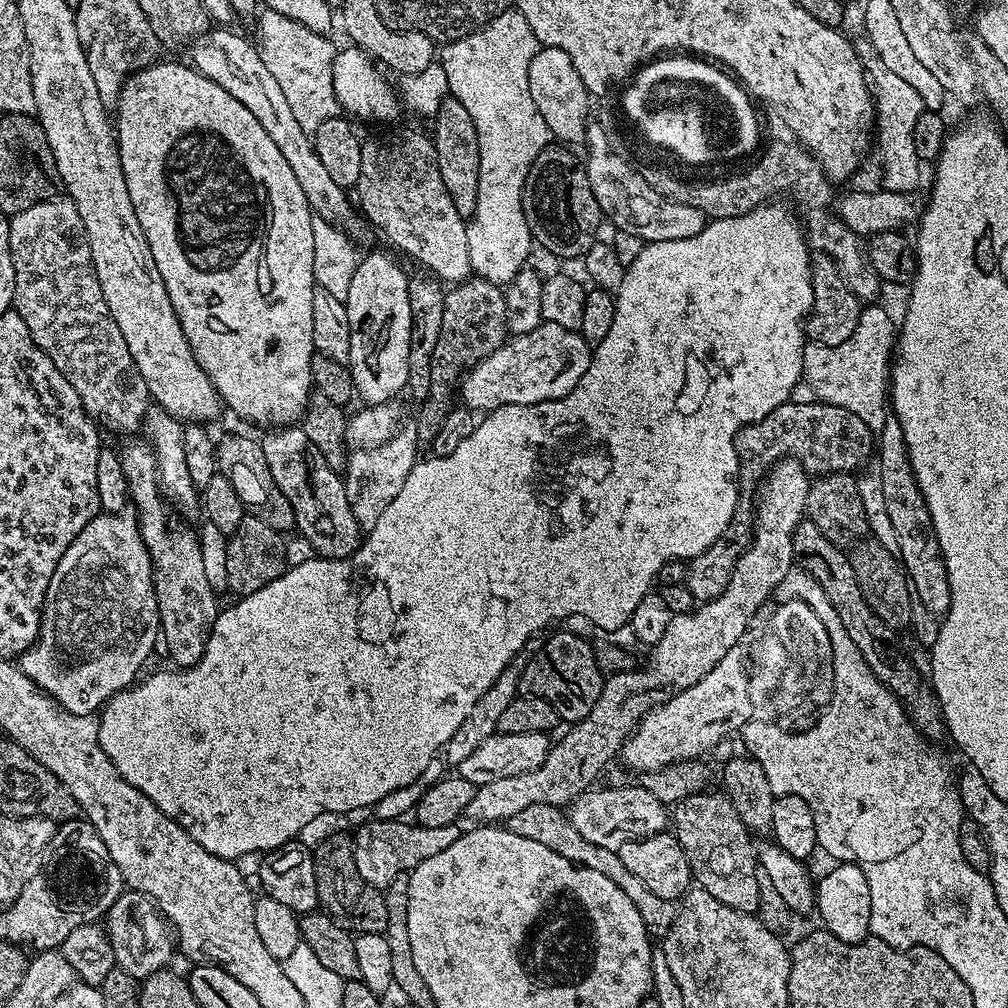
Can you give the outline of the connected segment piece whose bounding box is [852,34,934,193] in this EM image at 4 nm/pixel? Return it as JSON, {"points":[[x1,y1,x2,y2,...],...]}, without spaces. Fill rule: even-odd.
{"points":[[859,36,852,40,852,45,870,81,876,106,874,128,878,133,878,144,880,140,880,176,884,179,883,191,919,193,920,188,927,189,934,179,933,165,918,158,918,153,914,151,914,122,918,122,918,118,926,110,924,102,913,86,901,79,901,76,895,75,882,62,867,36]]}

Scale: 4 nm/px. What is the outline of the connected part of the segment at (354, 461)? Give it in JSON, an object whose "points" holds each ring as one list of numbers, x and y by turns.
{"points":[[401,426,396,429,395,436,382,442,382,446,351,453,342,479,346,498,350,500,350,510,354,510,354,518,359,522,361,529,373,528,382,510,386,510,386,506,390,506,390,502,398,498,402,486,406,486,406,478,410,478,410,470,418,463,416,447,418,447,418,441,415,427]]}

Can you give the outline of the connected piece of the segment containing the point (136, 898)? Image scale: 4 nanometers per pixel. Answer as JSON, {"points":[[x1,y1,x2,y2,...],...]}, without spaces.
{"points":[[125,890,110,906,108,915,103,917,102,927,110,938,110,946,114,950,116,967,121,968,142,982,155,972,163,972,169,967,174,952,174,933,164,915,156,908,149,896,141,892]]}

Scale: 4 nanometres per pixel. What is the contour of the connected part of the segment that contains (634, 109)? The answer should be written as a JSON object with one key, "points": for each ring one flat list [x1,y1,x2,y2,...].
{"points":[[686,54,653,59,631,77,624,90,620,98,623,115,634,120,639,132,650,143,670,150,690,164,732,160,750,153,758,144,758,120,751,95,727,71,709,61]]}

